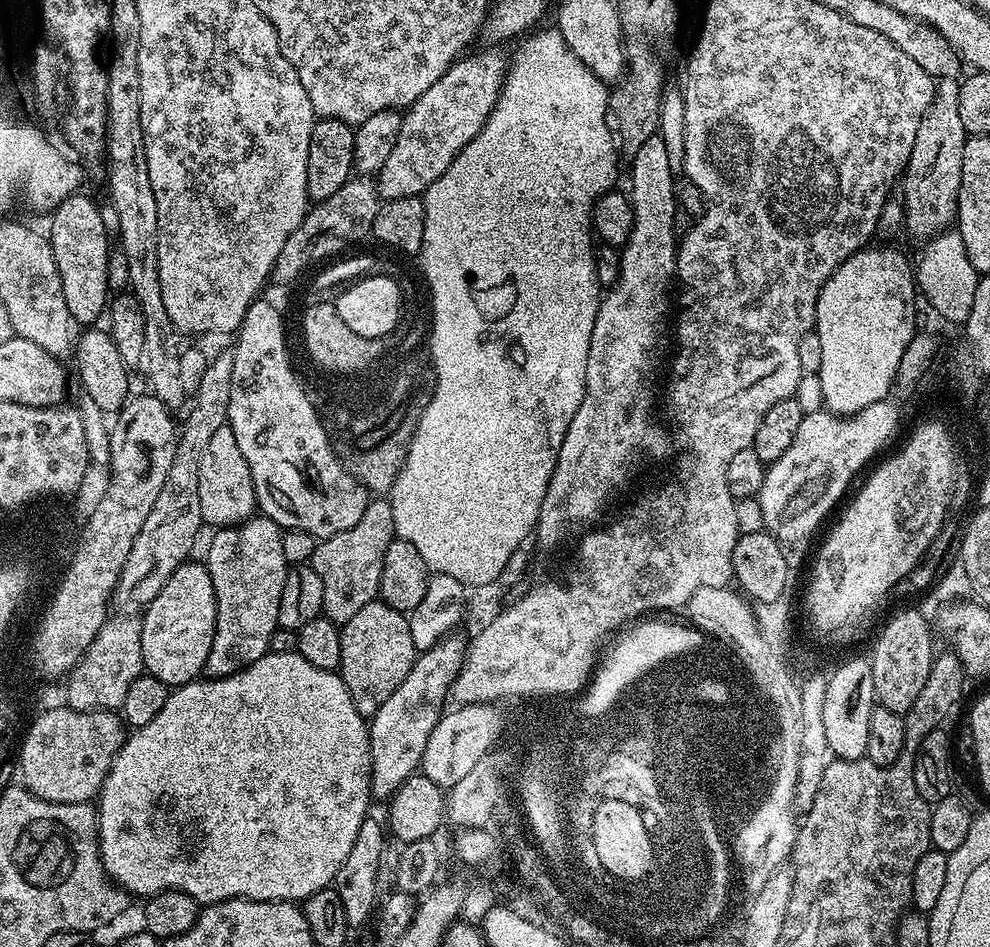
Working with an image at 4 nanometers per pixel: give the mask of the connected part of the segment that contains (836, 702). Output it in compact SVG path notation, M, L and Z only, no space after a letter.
M867 659L848 660L831 670L823 703L823 729L831 755L837 760L862 760L868 755L866 742L870 738L870 714L874 707L874 678Z

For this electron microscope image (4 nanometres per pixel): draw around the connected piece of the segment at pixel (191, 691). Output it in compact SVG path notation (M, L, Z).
M268 651L258 662L224 676L220 680L197 678L188 684L173 687L166 706L150 718L146 726L135 729L125 739L120 753L106 774L100 795L95 801L96 838L100 846L100 861L114 884L133 897L147 898L173 888L190 894L202 906L223 900L291 900L303 902L310 894L329 887L335 881L342 862L346 862L362 822L369 819L368 804L372 798L372 759L370 738L365 717L354 710L350 690L346 690L339 671L318 670L306 662L297 651Z

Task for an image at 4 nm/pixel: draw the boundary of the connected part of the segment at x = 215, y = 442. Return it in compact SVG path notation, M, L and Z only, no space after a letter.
M222 427L206 442L206 450L200 454L198 470L198 502L202 506L202 521L205 525L227 526L240 524L257 511L256 491L250 478L250 466L238 447L229 428Z

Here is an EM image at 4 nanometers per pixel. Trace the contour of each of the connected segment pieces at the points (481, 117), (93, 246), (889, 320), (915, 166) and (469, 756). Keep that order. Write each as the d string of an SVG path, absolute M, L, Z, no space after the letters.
M488 47L492 48L486 49L485 52L478 52L474 56L465 55L451 64L446 74L442 74L442 78L438 78L438 82L434 82L434 86L430 86L430 90L426 90L426 94L422 94L422 98L418 98L411 108L403 113L404 121L398 130L398 142L394 142L394 150L390 150L390 158L386 158L386 166L382 166L375 181L376 191L381 201L411 196L423 197L427 188L445 174L461 150L480 133L486 118L490 118L498 102L500 88L504 85L504 78L510 67L509 57L504 57L496 49L499 47Z
M67 196L51 213L50 239L54 262L61 276L62 293L71 319L80 326L92 326L96 319L105 315L110 303L107 280L107 264L110 253L108 228L100 208L88 196Z
M865 246L855 252L826 283L818 294L816 303L816 326L814 337L820 347L820 368L818 375L822 384L823 407L837 416L853 416L871 408L874 402L887 401L888 391L893 391L898 362L906 354L912 337L917 335L916 300L918 302L917 283L914 268L899 252L896 246Z
M944 78L936 85L936 96L918 126L908 166L902 173L902 199L904 201L904 227L907 235L927 242L941 232L949 231L956 220L956 203L962 186L962 154L970 139L968 131L958 118L960 84Z
M495 703L461 704L453 707L453 712L445 711L426 742L426 754L422 754L419 767L422 775L430 778L430 782L434 782L439 788L449 790L456 782L461 781L478 762L482 762L492 752L490 751L492 743L504 732L504 716L496 708L499 707Z

